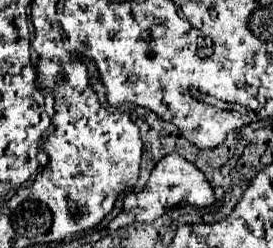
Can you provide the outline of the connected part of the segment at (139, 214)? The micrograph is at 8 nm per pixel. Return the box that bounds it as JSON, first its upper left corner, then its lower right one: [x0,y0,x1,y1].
[115,154,215,226]

